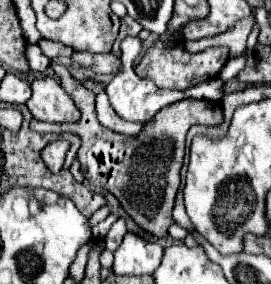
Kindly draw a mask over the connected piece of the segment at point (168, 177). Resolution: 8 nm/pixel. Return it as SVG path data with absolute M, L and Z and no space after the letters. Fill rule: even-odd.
M55 66L55 74L59 76L63 90L73 98L75 106L79 108L81 120L75 124L39 124L33 120L31 128L39 132L55 132L55 130L75 132L81 138L77 159L81 162L81 172L89 180L89 184L109 190L121 202L123 210L135 220L135 224L143 228L147 234L155 238L165 238L169 226L173 224L171 210L179 188L179 170L183 166L183 156L185 156L185 136L189 128L195 124L219 126L223 122L221 106L217 102L205 102L205 100L181 100L155 114L155 120L143 126L139 138L125 138L121 134L103 128L97 122L95 94L87 90L81 82L77 82L67 68ZM145 204L151 206L147 214L145 210L141 210L141 206Z

